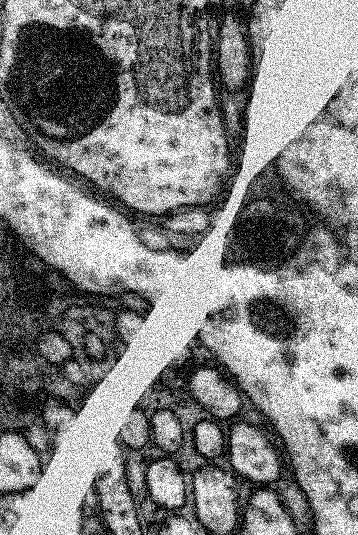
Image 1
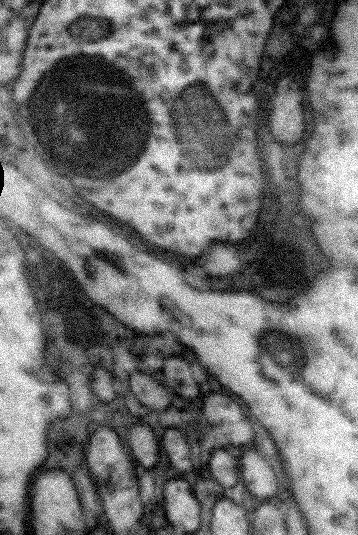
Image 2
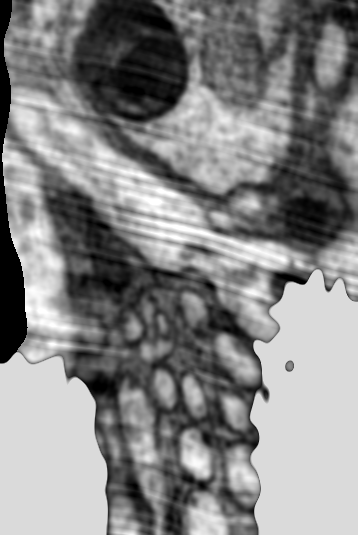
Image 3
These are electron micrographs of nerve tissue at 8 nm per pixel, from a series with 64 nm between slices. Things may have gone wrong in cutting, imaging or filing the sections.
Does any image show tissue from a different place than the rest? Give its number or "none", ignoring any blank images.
none

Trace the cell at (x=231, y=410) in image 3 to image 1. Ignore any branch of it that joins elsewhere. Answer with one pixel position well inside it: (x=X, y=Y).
(x=209, y=440)

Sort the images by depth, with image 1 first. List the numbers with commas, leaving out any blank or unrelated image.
1, 3, 2

